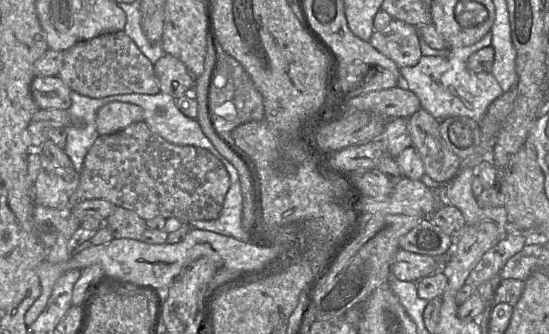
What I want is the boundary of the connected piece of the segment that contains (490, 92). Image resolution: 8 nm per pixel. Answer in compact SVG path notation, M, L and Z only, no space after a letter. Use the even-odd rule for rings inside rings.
M491 31L473 45L450 49L447 56L422 55L415 66L400 68L400 75L418 97L421 108L438 121L462 116L479 123L488 107L504 93L491 72L473 73L467 68L468 58L487 46L492 46Z

